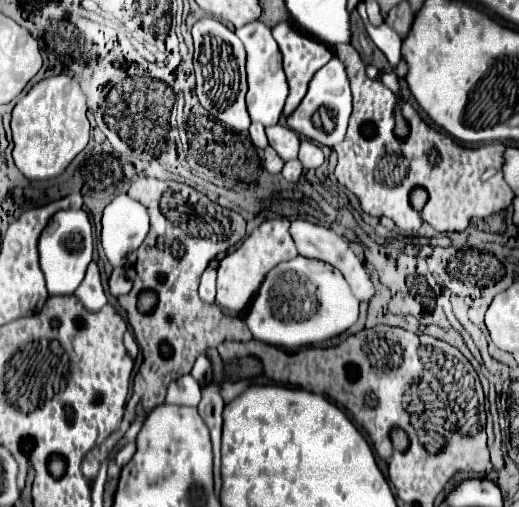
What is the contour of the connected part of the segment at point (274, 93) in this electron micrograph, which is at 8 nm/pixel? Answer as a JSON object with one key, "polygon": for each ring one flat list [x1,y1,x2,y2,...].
{"polygon":[[249,23,237,29,235,33,243,41,247,51,247,81,249,81,247,111,251,115,251,121,263,123,265,127,277,125,283,111,283,103,287,99,287,79,281,65,281,53,271,37,271,29,267,29,265,23]]}

